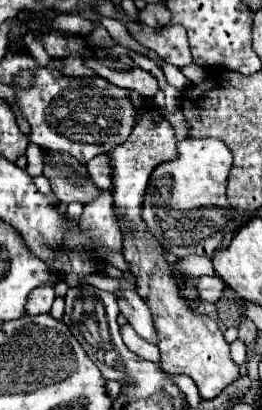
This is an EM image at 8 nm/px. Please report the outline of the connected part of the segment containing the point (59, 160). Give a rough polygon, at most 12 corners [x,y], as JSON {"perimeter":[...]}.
{"perimeter":[[43,150],[43,176],[65,204],[85,206],[101,194],[87,166]]}

